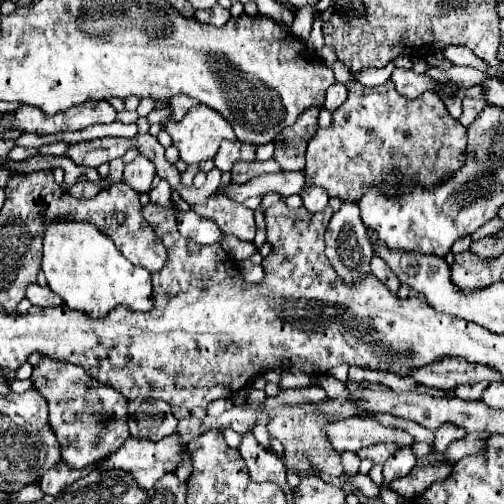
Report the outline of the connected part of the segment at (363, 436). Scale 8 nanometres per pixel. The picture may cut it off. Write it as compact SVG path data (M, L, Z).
M347 418L335 424L327 424L325 432L333 448L339 452L343 450L357 452L361 448L373 446L379 442L393 442L397 446L413 444L413 436L407 434L405 430L383 426L373 418Z

